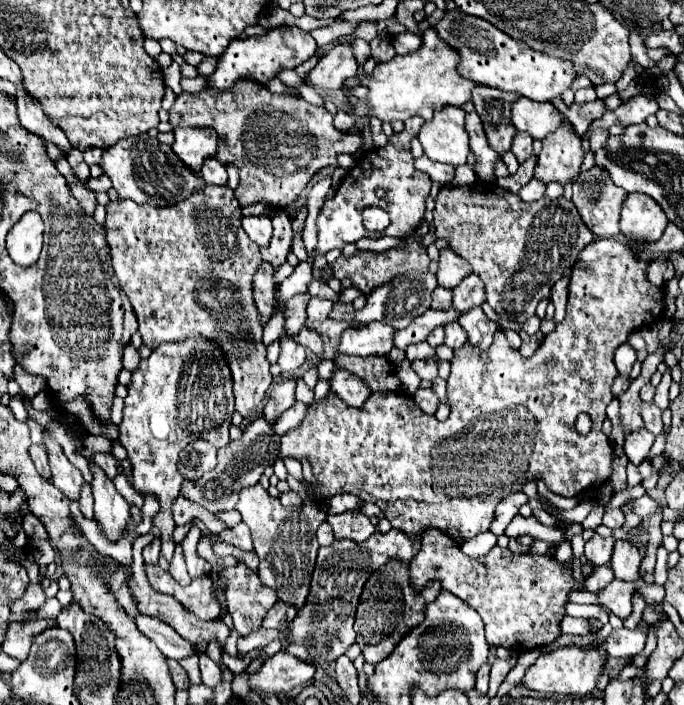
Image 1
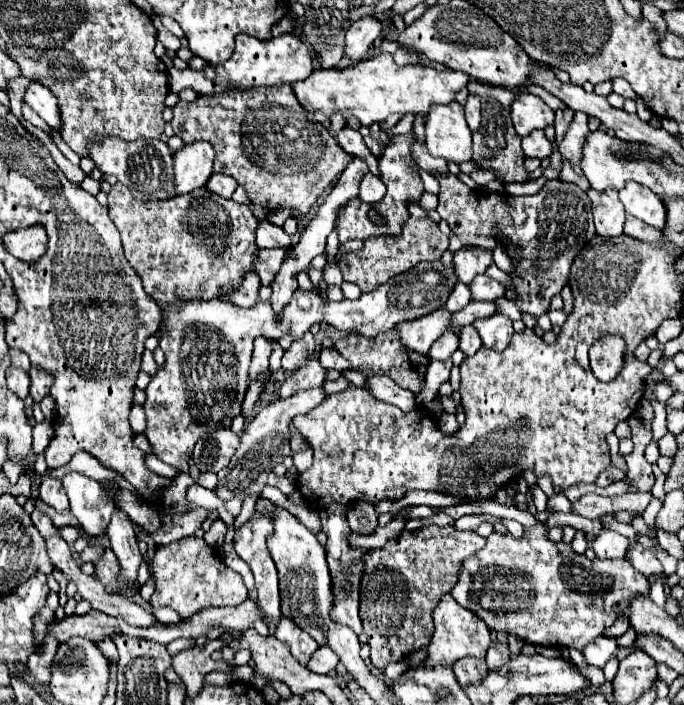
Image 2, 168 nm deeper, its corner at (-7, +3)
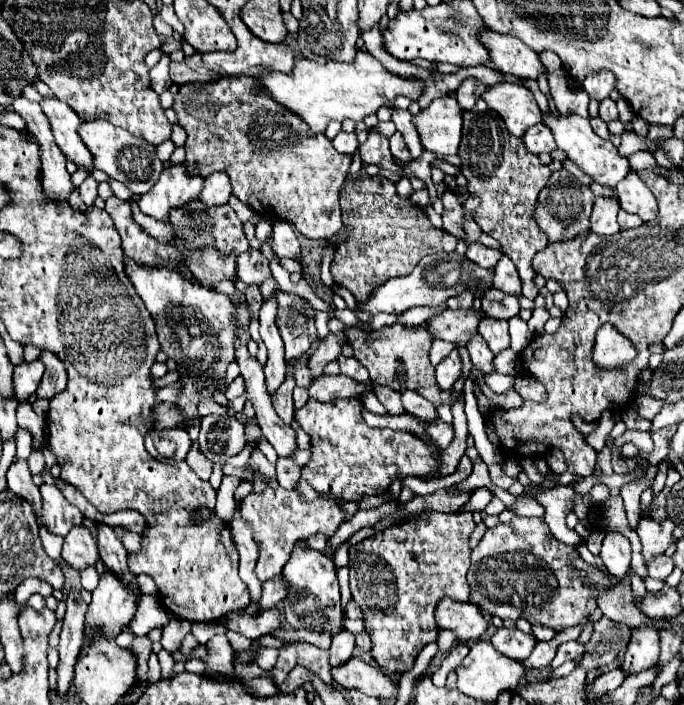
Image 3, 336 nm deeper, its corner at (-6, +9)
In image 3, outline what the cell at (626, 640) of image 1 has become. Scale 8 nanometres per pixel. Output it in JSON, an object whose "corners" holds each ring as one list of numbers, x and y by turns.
{"corners":[[567,641,557,647,555,659,551,661,551,667,559,667,565,661,575,661,581,659,585,653,585,643,579,641]]}

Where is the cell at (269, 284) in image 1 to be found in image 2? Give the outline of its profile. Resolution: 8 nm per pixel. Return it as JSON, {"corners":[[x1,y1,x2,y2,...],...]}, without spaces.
{"corners":[[250,271,244,275,244,279,236,291,230,287,220,289,220,297,232,301,238,307,254,307,258,303,258,289,260,289,258,275]]}

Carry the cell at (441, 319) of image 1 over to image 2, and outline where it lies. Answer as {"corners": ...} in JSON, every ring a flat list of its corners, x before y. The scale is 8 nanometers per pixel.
{"corners":[[470,301,470,305,466,305,466,309,454,313,454,321,452,325,470,325,476,319,484,319,484,317,492,317,498,313,496,301]]}

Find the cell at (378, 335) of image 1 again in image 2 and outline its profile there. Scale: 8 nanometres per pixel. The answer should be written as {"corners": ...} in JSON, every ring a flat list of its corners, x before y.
{"corners":[[438,309,426,317,414,319,414,321,404,321,400,325,396,325,400,329,400,337,402,337,402,345,406,345,408,349,416,351,416,353,428,353,428,349,432,347,432,343,436,339,440,339,440,335,450,329,450,321,452,321,452,313,446,309]]}

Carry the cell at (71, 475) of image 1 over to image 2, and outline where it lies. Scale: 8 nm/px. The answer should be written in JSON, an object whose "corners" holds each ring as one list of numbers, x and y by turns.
{"corners":[[74,471,62,479,62,485,70,499,70,511,82,529,90,537,104,535,116,505,114,497,110,497,108,491,94,479]]}

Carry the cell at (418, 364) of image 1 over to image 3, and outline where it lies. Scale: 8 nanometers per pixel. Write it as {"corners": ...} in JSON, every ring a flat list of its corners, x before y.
{"corners":[[453,349,437,367,435,367,435,379,437,385,445,391,451,389,451,385,461,377,461,359,457,349]]}

